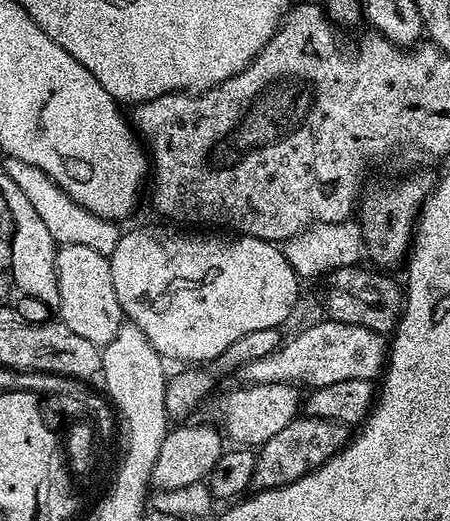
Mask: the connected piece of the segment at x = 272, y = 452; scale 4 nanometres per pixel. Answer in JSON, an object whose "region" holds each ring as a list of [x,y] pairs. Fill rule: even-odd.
{"region":[[[299,416],[283,430],[262,444],[256,453],[252,487],[257,490],[271,490],[299,479],[308,471],[331,458],[349,440],[348,427],[344,423],[325,421],[323,418]]]}

